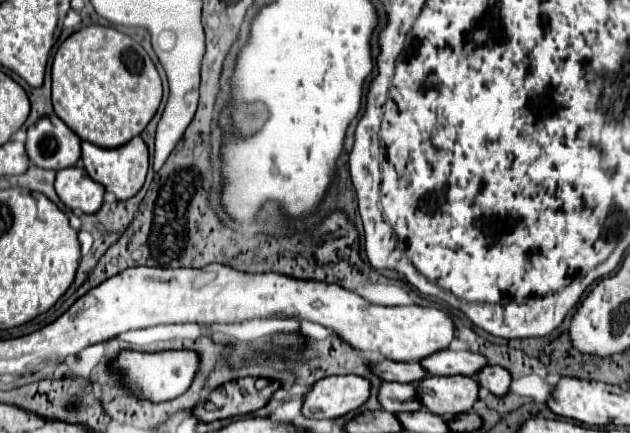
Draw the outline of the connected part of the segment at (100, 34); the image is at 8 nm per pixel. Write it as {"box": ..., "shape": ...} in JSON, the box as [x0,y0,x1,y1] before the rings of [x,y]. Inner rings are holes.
{"box":[52,25,162,147],"shape":[[[102,25],[82,27],[56,51],[52,61],[54,113],[82,139],[100,147],[120,147],[140,135],[162,101],[160,75],[132,37]]]}

